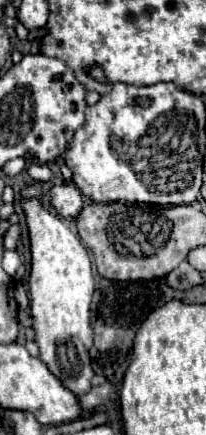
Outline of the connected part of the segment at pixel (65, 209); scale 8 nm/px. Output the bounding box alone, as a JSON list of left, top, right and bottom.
[49,184,83,218]

